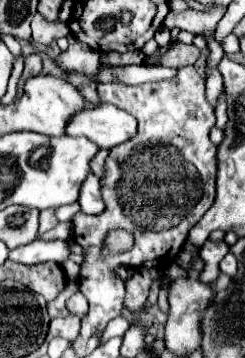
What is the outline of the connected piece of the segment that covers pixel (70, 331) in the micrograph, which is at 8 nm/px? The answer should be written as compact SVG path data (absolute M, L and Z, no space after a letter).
M67 316L67 318L53 318L49 324L49 332L47 332L47 342L53 338L65 338L69 342L77 340L81 330L81 318L77 316Z

